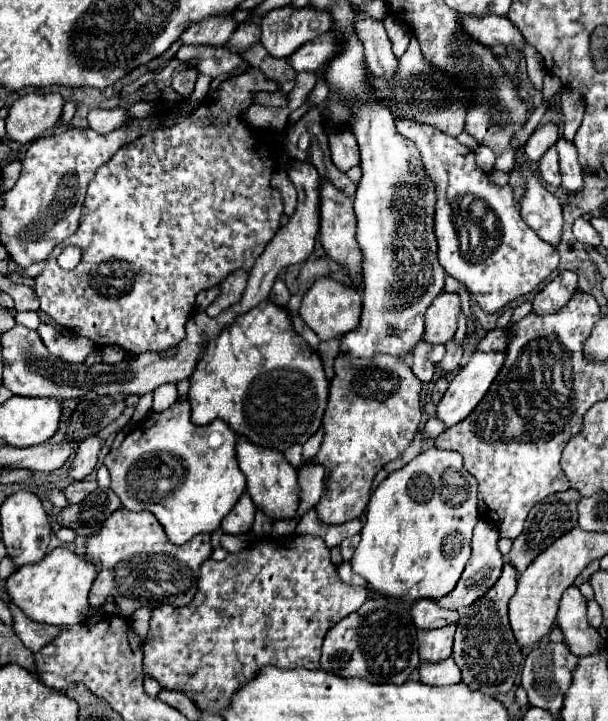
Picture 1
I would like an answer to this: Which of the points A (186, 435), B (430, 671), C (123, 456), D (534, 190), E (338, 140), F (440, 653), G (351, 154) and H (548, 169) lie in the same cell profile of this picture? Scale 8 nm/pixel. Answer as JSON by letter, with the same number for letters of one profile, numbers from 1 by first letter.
{"A":1,"B":2,"C":1,"D":3,"E":4,"F":5,"G":4,"H":6}

